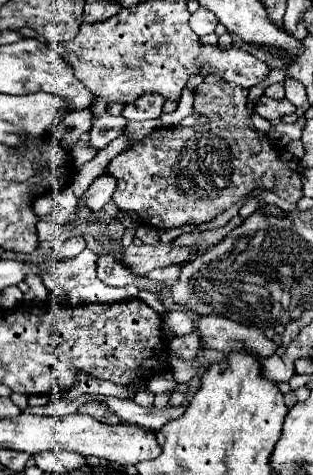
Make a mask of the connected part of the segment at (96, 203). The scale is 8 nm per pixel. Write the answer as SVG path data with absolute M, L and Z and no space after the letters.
M105 173L105 175L101 175L99 179L95 179L91 183L91 187L83 193L83 197L79 199L79 203L81 203L81 207L97 213L97 211L103 209L103 205L109 203L113 191L115 191L115 181L113 181L113 177L109 177Z

